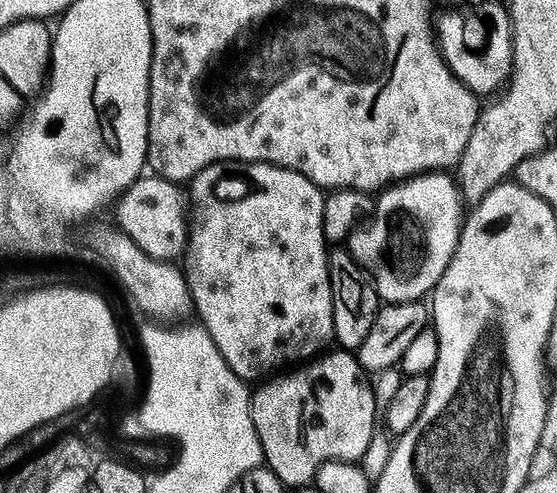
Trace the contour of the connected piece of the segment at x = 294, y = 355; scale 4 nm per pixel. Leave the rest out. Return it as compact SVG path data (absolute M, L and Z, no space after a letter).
M248 162L243 165L243 168L245 174L252 179L252 184L256 189L249 196L244 196L241 200L232 200L229 204L223 204L220 200L208 200L212 196L212 187L224 176L224 170L226 170L224 164L206 166L196 176L192 177L190 181L192 196L198 203L205 204L197 210L196 220L194 216L194 223L190 228L190 247L186 252L186 261L188 260L186 279L188 281L189 293L192 295L192 307L195 315L200 315L198 317L199 323L210 334L214 346L218 346L218 350L222 354L226 366L230 366L230 370L234 370L234 374L240 380L253 382L252 380L257 379L256 381L259 381L261 378L267 377L269 374L275 373L285 366L296 366L301 362L311 361L317 354L323 353L334 340L334 310L332 309L331 280L328 277L329 249L326 247L323 234L323 204L325 193L310 178L306 178L294 170L283 168L277 164Z

